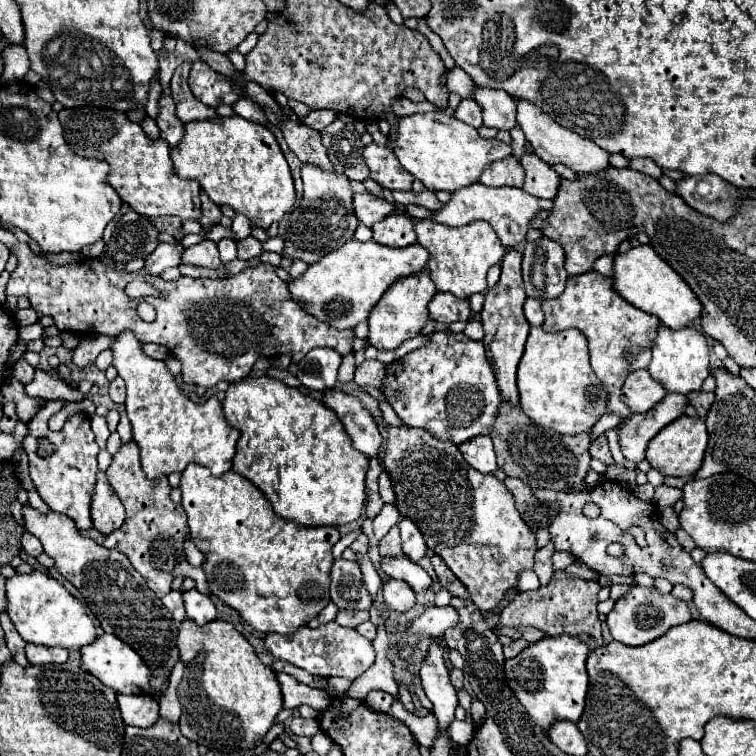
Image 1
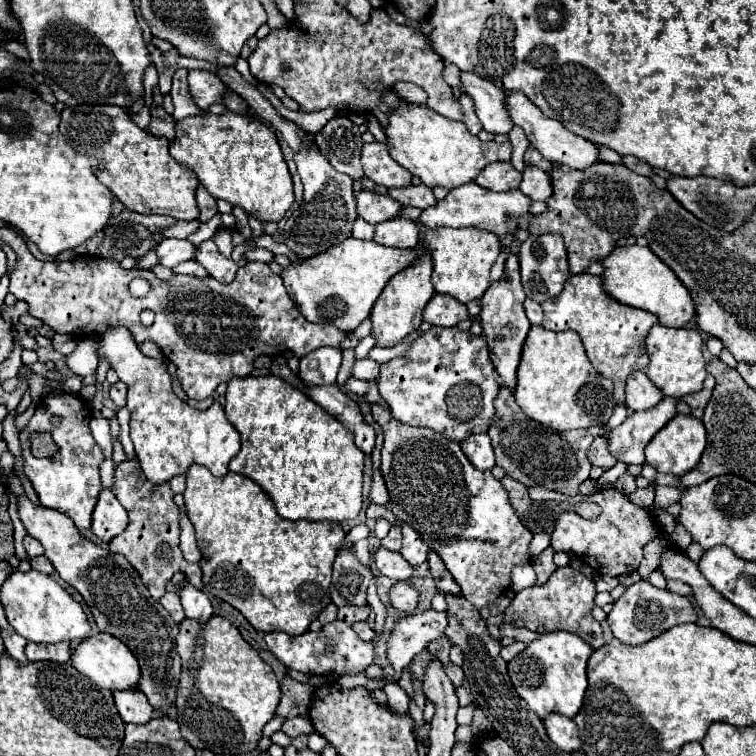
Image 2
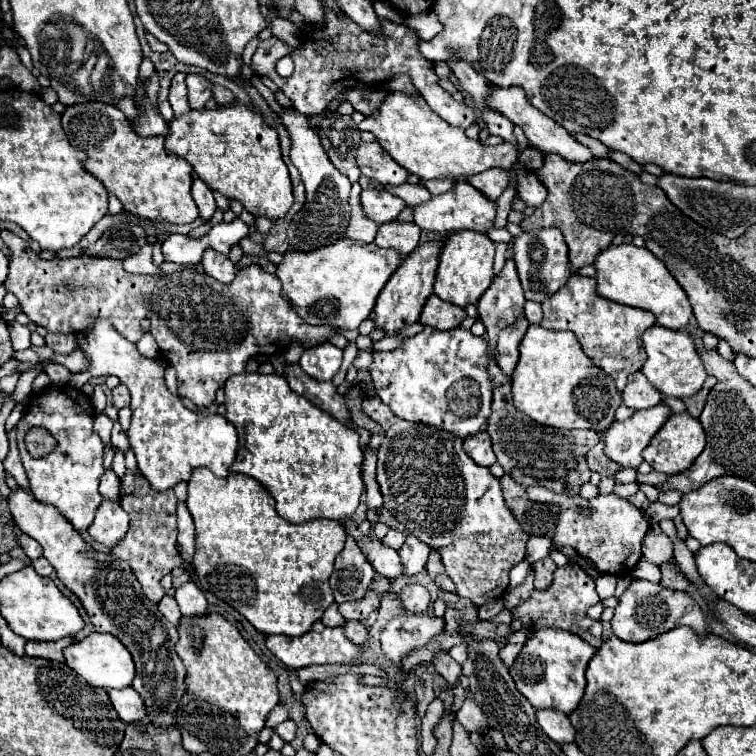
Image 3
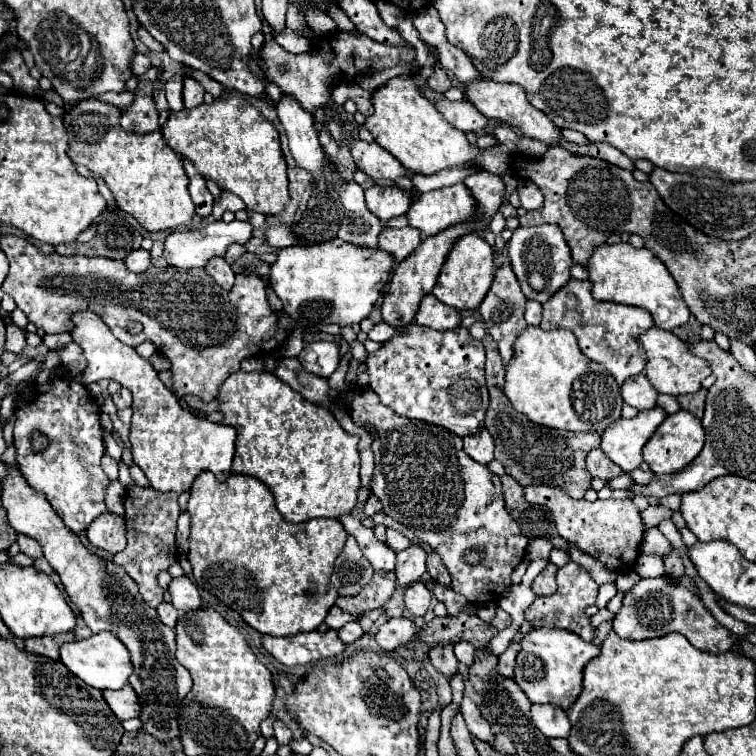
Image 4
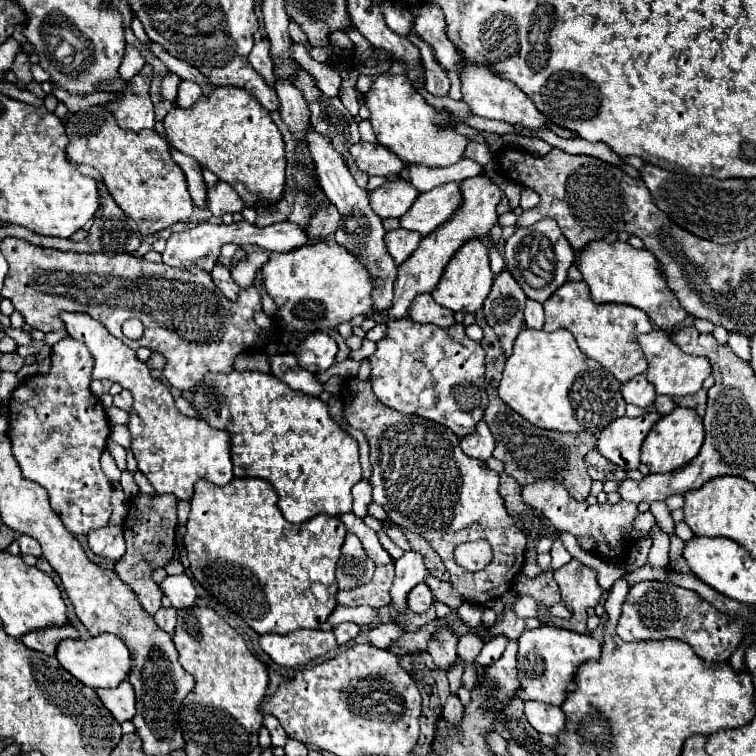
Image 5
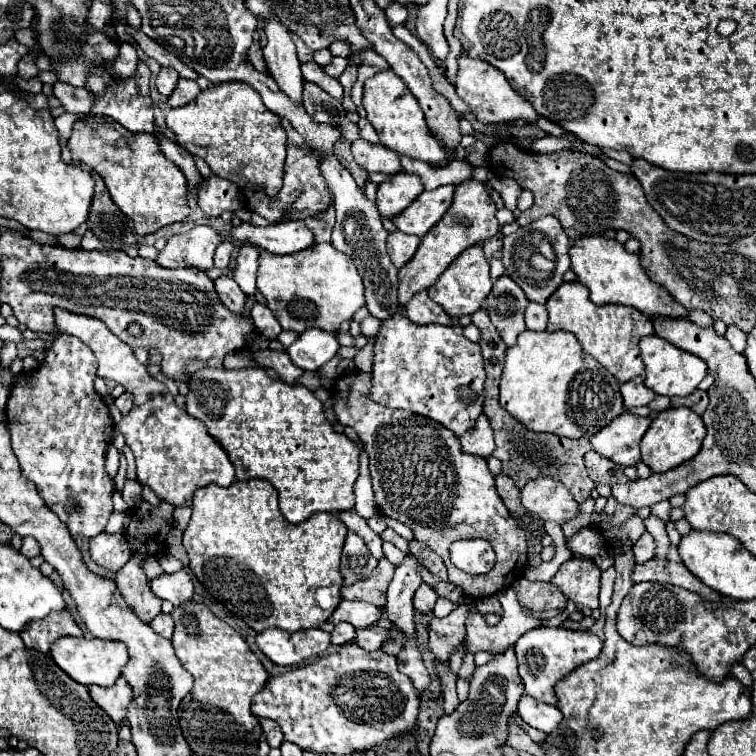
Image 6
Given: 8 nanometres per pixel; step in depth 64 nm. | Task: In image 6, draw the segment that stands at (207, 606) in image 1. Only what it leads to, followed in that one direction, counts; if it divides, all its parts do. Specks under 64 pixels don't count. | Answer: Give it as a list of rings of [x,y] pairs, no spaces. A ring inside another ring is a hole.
[[[184,570],[174,572],[174,574],[162,574],[162,576],[152,578],[150,580],[150,590],[158,598],[168,600],[174,606],[182,606],[182,604],[190,602],[192,594],[194,594],[192,580],[190,580],[190,576]]]

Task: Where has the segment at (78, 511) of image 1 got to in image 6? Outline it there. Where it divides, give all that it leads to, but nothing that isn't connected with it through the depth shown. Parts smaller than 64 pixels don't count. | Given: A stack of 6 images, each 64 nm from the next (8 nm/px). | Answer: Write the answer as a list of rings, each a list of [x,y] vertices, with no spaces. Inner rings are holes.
[[[58,336],[46,350],[44,364],[32,372],[20,372],[10,388],[6,402],[6,424],[12,434],[12,450],[20,462],[22,474],[36,484],[46,506],[68,526],[76,536],[98,536],[104,532],[112,514],[114,480],[104,468],[106,450],[114,438],[114,420],[102,396],[94,390],[96,356],[74,336]]]

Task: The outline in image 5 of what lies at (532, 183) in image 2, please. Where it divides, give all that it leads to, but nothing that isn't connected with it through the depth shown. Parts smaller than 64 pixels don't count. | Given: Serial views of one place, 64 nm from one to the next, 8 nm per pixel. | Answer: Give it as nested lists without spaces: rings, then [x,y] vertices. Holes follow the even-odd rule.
[[[524,188],[524,190],[522,190],[522,198],[520,198],[520,208],[522,208],[522,210],[534,208],[538,202],[540,202],[540,196],[538,196],[534,190],[530,190],[530,188]]]

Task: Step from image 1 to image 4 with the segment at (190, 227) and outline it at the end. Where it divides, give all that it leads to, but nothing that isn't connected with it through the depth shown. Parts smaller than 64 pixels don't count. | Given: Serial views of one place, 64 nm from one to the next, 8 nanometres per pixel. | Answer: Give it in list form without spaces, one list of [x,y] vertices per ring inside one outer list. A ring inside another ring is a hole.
[[[134,250],[124,260],[132,272],[146,272],[150,268],[150,252],[146,250]]]

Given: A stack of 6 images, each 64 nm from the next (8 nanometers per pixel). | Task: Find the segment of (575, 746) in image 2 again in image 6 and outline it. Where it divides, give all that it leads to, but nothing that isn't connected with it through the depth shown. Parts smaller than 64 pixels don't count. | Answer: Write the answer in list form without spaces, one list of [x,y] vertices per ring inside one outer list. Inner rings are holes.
[[[522,696],[518,700],[518,716],[530,724],[532,728],[538,728],[546,734],[550,734],[552,730],[558,728],[560,720],[562,720],[562,712],[552,706],[552,704],[544,704],[544,702],[538,702],[530,696]]]

